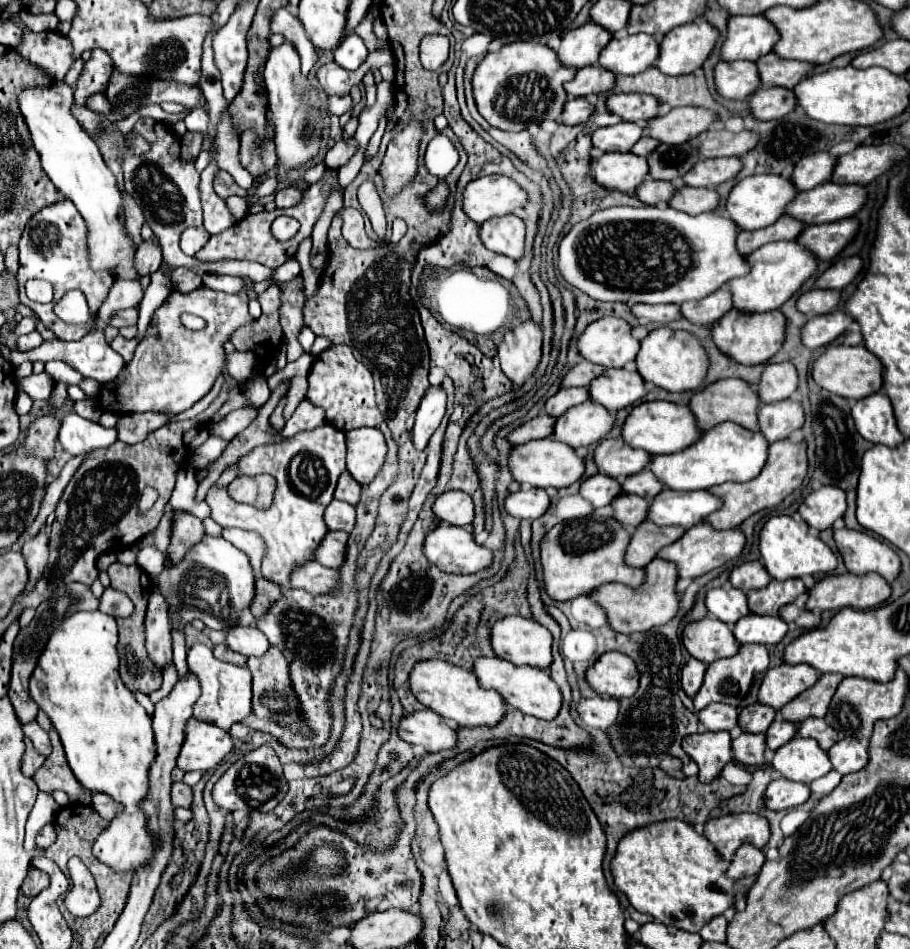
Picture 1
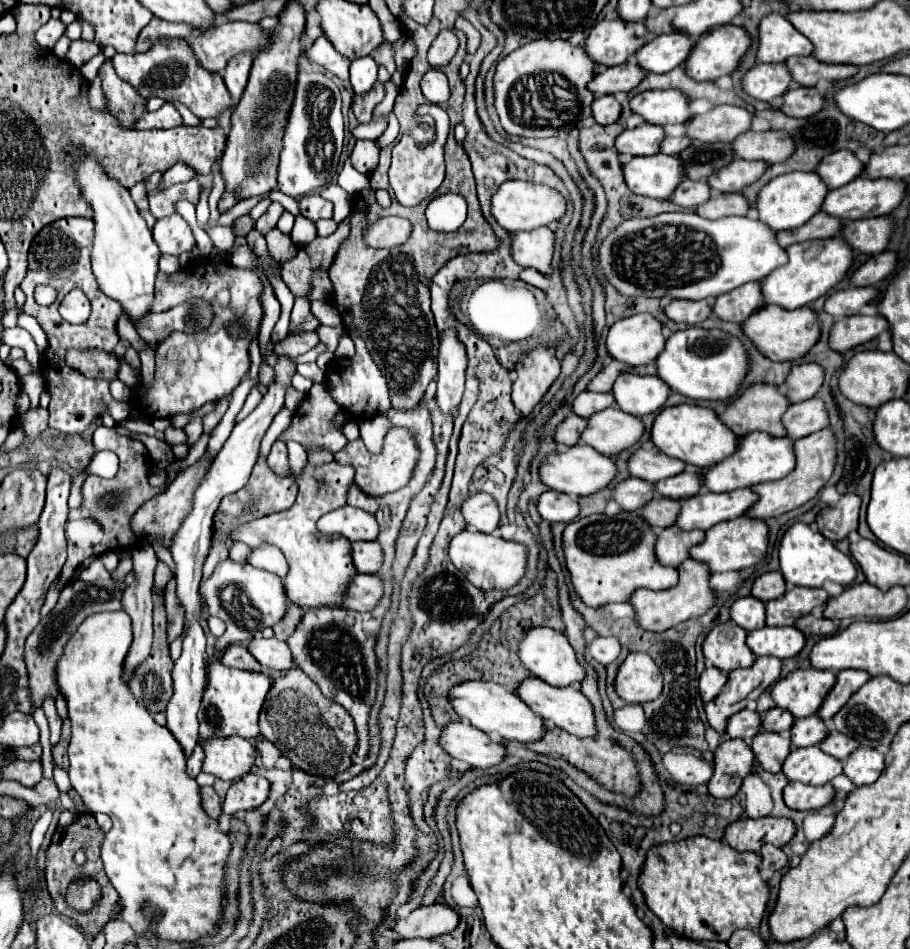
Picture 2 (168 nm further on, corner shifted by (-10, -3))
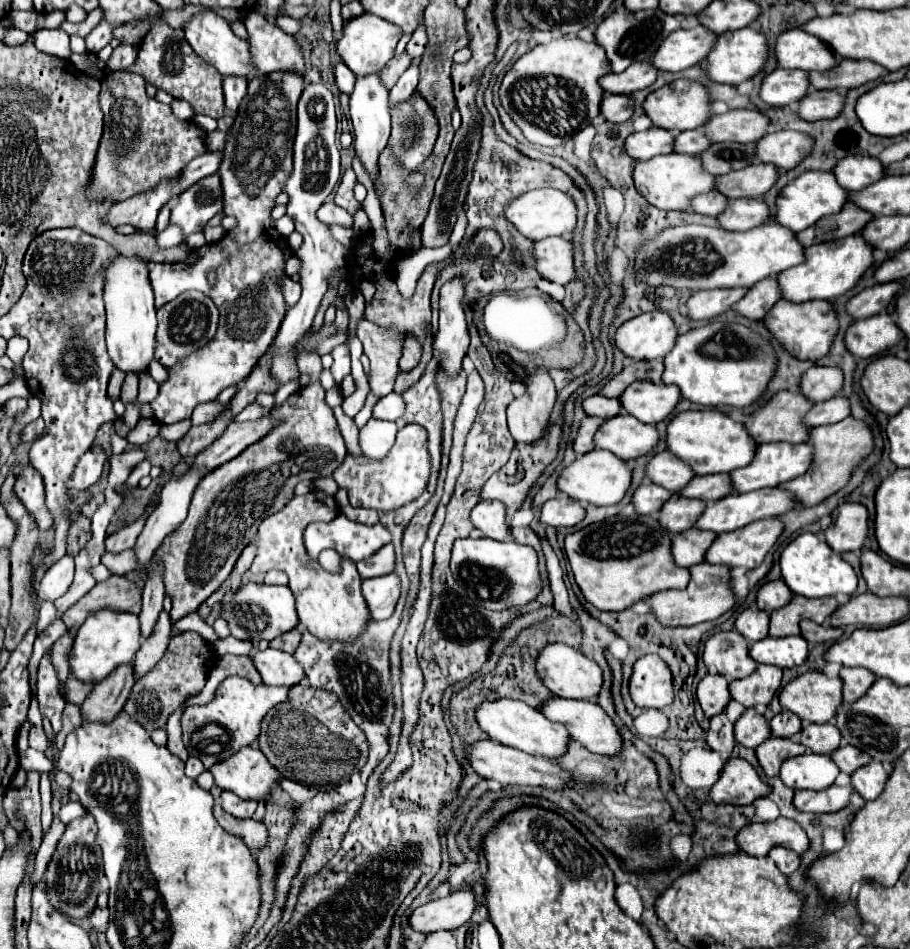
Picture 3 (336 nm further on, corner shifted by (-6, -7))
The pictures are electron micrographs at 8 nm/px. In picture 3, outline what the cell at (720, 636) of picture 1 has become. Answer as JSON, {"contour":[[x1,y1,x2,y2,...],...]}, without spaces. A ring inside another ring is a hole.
{"contour":[[738,631,714,633,704,643,704,663,710,673,728,677,728,681,742,679,756,669,756,661,748,655,748,643]]}

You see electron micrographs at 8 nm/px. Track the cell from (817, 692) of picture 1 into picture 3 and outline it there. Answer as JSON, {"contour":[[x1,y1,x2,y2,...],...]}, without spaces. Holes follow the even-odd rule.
{"contour":[[842,667,840,679,844,683,842,703,848,705,848,703,854,703,858,697,862,697,870,689,870,685,876,681,876,675,862,667]]}

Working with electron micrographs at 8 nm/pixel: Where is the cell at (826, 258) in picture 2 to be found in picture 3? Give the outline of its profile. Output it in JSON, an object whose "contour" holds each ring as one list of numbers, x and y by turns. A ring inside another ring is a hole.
{"contour":[[850,235,844,239,812,245,804,253,804,263,778,275,782,299,786,299,790,303,804,303,804,301,812,301,812,299,828,301,838,295,844,295,858,283,858,279,872,265,872,261,874,261,872,247,868,247,868,243,860,239,860,235]]}

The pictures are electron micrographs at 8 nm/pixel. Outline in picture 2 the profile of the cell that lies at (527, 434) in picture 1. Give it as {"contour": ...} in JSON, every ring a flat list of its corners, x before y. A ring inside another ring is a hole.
{"contour":[[578,415,568,417,568,419,556,429,556,435,554,435,556,443,568,445,568,447,578,445,580,435,582,435,582,431,586,429,586,423,588,423,588,421,586,421,584,417,578,417]]}

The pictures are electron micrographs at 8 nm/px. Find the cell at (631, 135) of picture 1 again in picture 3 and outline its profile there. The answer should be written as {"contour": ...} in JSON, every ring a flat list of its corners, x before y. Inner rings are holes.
{"contour":[[650,127,646,131,628,135,624,149,634,159,646,161,646,159,652,159,656,155,672,153,672,143,674,143,674,135,670,131,660,129,660,127]]}

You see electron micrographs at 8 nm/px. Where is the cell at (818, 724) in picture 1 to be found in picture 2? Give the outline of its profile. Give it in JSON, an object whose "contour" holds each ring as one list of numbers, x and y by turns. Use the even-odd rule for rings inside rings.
{"contour":[[832,731,832,733,820,743,820,749,822,749,824,753,828,753,828,755,840,759,840,761,846,761,848,755,850,755,852,751,856,751,858,747,860,747,860,743,858,743,856,739,846,737,846,735,842,735,842,733,836,733,836,731]]}

